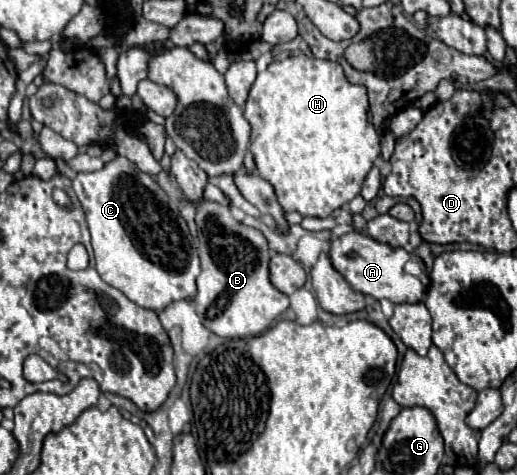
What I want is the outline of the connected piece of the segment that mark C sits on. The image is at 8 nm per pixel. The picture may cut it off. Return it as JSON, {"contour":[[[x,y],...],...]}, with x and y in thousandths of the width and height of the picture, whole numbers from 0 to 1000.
{"contour":[[[226,326],[191,360],[149,364],[149,373],[141,377],[141,398],[164,440],[188,571],[207,600],[230,608],[246,629],[253,629],[269,646],[304,659],[323,651],[338,634],[377,629],[377,592],[385,579],[385,537],[377,503],[346,448],[346,432],[323,415],[323,406],[304,389],[304,381],[288,364],[273,360],[246,331]]]}

